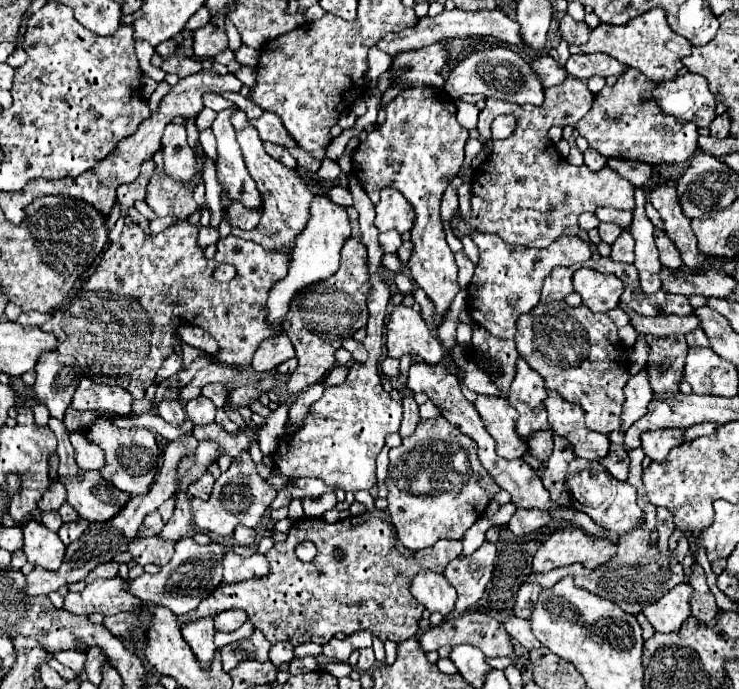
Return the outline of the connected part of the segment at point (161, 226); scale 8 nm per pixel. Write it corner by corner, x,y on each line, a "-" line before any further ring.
166,216
163,218
157,218
150,221
150,230
152,237
156,236
159,232
171,227
178,221
175,217

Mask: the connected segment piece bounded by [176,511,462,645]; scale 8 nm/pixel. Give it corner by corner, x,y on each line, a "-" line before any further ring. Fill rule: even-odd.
366,511
362,515
342,519
336,523
326,523
324,519
300,519
292,525
288,539
284,543
274,543
274,547
265,553
265,557
272,567
272,573
266,579
250,579
246,583
232,583
232,585
218,585
208,599
200,603
198,609
178,615
176,621
180,627
184,627
190,621
202,619
202,617
214,617
220,611
226,609
242,609
248,613
248,621
264,633
264,637
274,645
278,641
292,641
294,645
300,645
302,641
314,641
318,645
328,643
338,631
352,635
358,629
370,629
376,637
382,641
392,639
396,643
402,643
416,635
418,621
422,619
424,607
414,599
410,593
410,585
414,575
420,571
434,571
444,573
446,565
456,559
462,553
462,541
450,541
442,539
434,547
418,551
414,557
404,557
394,547
394,537
390,525
380,519
374,511
-
300,541
312,541
318,547
318,555
310,563
302,563
294,555
294,545
-
334,549
340,549
344,553
344,559
338,561
334,557

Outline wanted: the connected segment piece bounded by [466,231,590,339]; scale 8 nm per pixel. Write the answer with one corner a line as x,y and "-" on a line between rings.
472,231
470,239
480,249
480,259
476,263
474,277
468,285
466,313
474,325
484,327
496,339
514,339
518,315
530,311
540,303
540,291
544,279
558,265
582,265
590,259
590,247
580,237
564,235
556,239
546,249
528,249
524,245
510,245
498,235

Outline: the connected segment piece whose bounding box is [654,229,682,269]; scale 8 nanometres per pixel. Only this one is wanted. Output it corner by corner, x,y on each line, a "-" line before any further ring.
660,229
654,231
654,237
656,237
656,247
658,247
658,251
660,251
660,261
662,261
662,265
668,267
668,269
678,269
678,267
682,265
682,259
680,259
680,255
678,255
678,249
676,249
674,243
670,241
670,237
668,237
664,231
660,231

